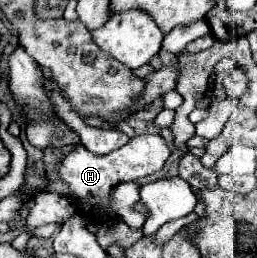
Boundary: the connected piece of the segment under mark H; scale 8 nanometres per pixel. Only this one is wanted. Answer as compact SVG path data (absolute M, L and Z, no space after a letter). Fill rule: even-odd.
M159 134L135 136L125 146L121 146L105 156L91 154L81 144L77 144L77 150L73 150L67 158L63 158L63 162L59 166L59 176L69 184L71 196L79 202L79 206L85 214L103 218L105 216L103 204L109 202L109 194L117 184L137 180L137 178L157 172L169 158L169 154L171 154L171 148L165 144L165 140Z

